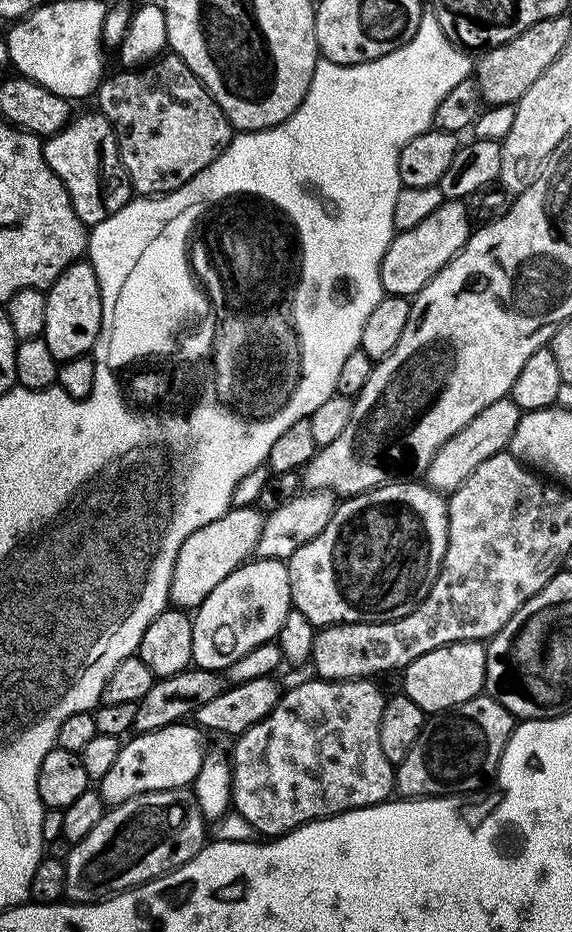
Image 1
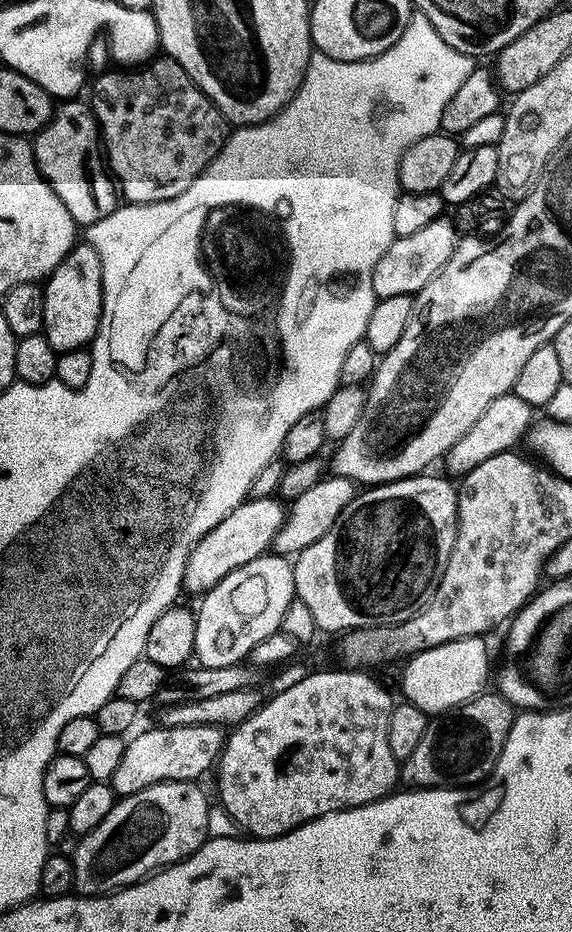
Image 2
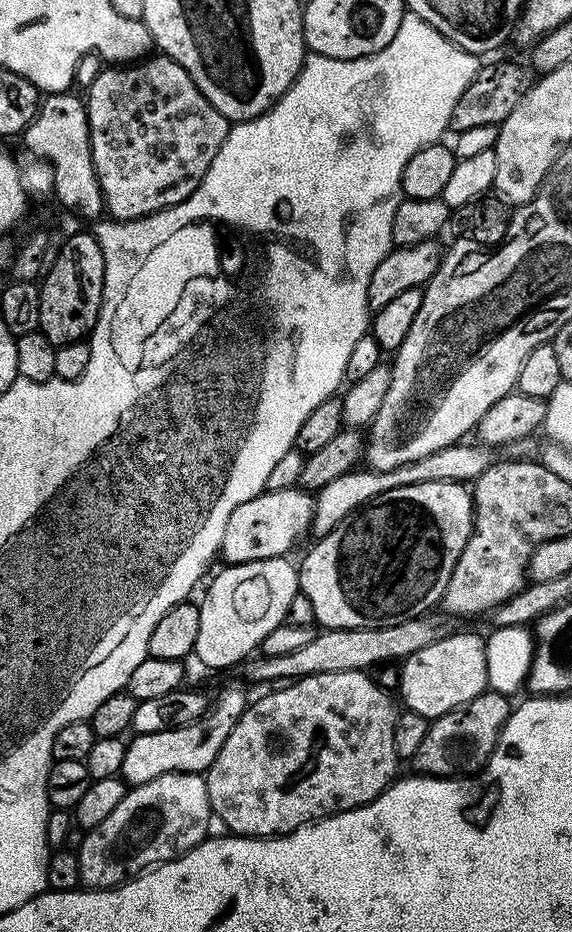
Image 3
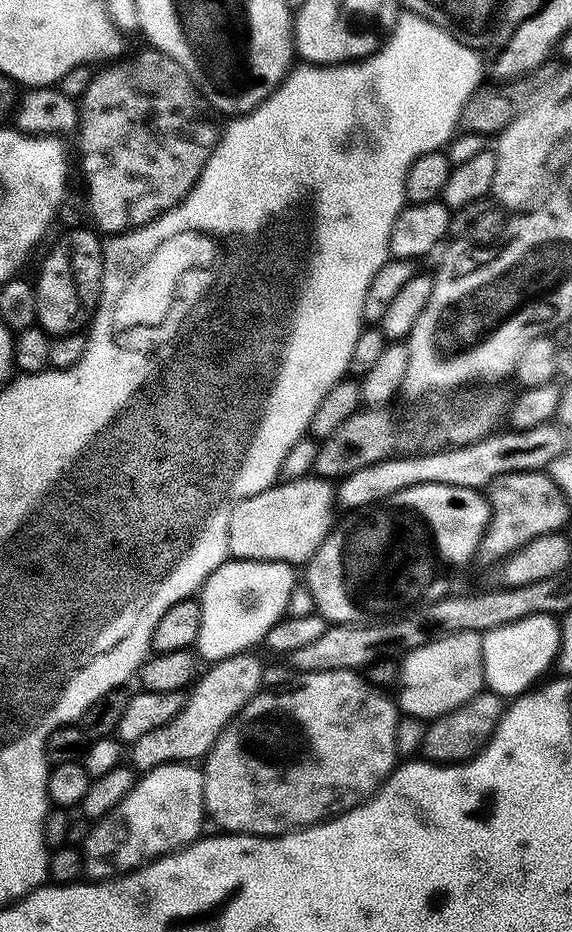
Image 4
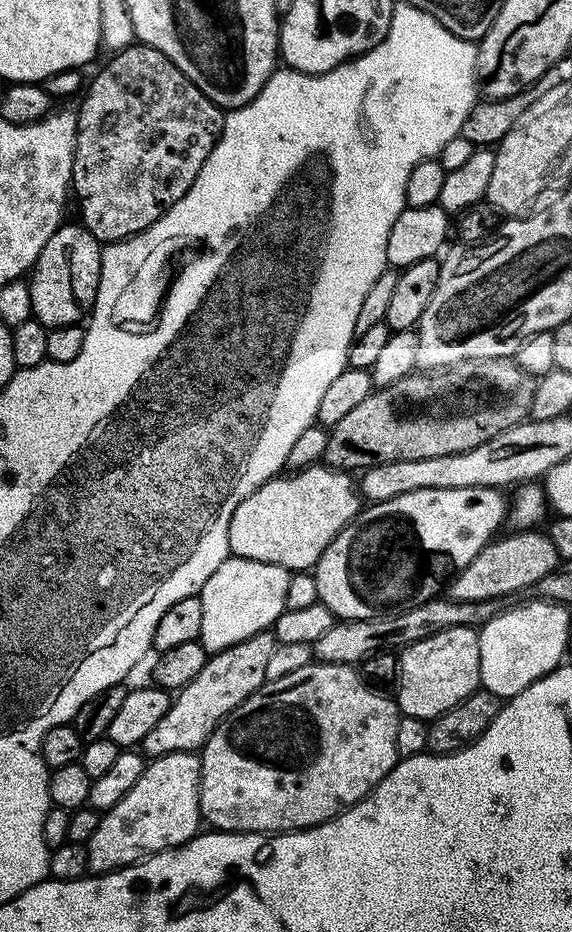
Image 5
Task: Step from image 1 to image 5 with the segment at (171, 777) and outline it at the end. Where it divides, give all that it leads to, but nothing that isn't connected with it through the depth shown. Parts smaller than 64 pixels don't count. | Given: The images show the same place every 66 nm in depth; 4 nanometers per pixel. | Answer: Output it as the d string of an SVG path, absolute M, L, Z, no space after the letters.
M269 630L254 634L221 652L211 653L198 678L173 695L170 710L166 710L158 726L146 734L142 742L145 757L155 758L175 752L199 753L210 734L214 734L218 722L246 702L246 698L250 698L250 694L257 692L267 681L266 666L277 645L275 631Z

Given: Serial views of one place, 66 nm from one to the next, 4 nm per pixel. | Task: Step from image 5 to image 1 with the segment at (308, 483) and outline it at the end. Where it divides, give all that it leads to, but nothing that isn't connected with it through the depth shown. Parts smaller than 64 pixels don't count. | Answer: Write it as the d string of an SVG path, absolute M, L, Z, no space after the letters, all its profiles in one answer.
M253 506L250 508L228 509L222 518L214 518L202 530L194 530L186 542L182 542L182 550L178 550L178 558L174 562L174 574L170 586L169 601L181 610L195 610L231 572L240 567L255 553L258 538L262 534L265 513Z

